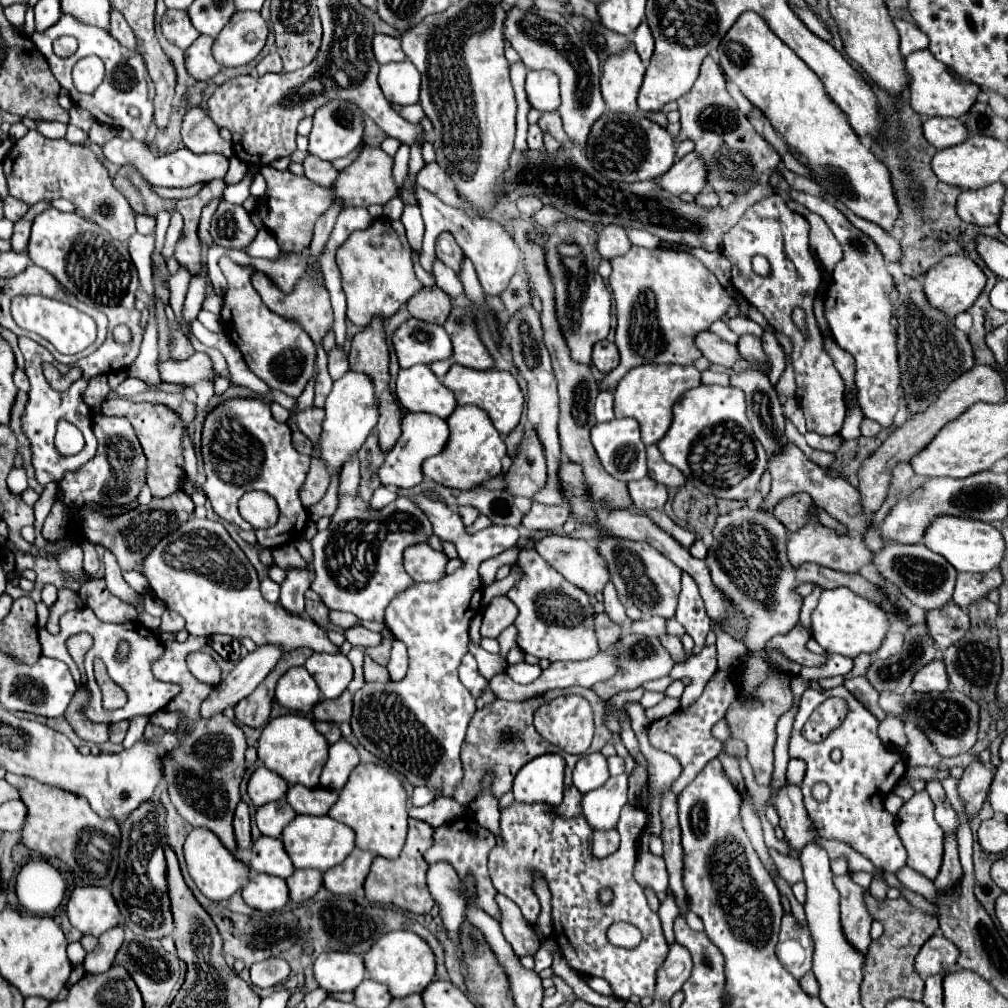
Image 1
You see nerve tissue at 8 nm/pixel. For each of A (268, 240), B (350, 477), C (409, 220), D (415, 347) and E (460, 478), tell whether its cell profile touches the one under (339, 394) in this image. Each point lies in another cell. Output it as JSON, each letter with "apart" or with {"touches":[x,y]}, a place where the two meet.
{"A":"apart","B":{"touches":[348,459]},"C":"apart","D":"apart","E":"apart"}

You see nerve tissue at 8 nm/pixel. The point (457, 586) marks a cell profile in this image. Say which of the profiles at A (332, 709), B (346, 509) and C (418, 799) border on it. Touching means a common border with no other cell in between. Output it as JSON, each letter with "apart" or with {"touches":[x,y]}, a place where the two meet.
{"A":{"touches":[352,708]},"B":{"touches":[424,512]},"C":{"touches":[428,787]}}

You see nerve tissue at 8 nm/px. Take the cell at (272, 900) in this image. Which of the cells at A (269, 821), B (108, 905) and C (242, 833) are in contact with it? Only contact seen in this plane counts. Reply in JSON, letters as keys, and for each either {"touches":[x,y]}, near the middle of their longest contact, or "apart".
{"A":"apart","B":"apart","C":"apart"}

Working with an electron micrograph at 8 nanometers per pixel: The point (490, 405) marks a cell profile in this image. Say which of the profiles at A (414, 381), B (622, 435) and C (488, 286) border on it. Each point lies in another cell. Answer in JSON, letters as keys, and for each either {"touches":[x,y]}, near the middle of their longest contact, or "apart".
{"A":{"touches":[450,390]},"B":"apart","C":"apart"}

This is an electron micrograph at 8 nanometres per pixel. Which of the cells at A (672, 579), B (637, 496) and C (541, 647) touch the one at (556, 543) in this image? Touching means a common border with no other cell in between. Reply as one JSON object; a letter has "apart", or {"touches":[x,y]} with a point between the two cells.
{"A":{"touches":[604,562]},"B":"apart","C":{"touches":[561,573]}}

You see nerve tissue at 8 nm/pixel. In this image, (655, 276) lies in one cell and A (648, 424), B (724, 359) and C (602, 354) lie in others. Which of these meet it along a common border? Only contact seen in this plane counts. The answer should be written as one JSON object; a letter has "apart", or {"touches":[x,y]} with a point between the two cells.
{"A":{"touches":[650,363]},"B":{"touches":[695,342]},"C":{"touches":[619,359]}}

